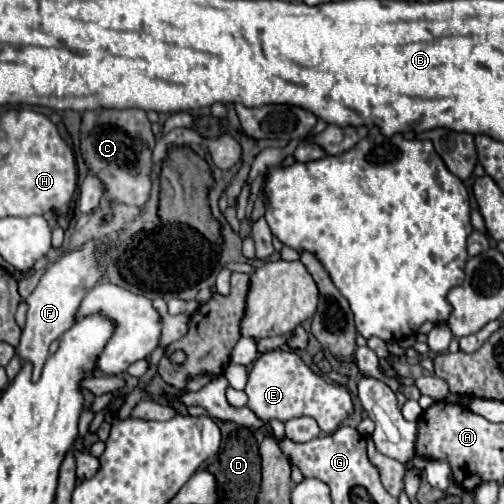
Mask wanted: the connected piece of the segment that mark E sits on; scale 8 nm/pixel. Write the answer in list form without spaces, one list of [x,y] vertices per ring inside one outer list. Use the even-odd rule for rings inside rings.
[[[272,350],[262,354],[250,368],[246,390],[248,408],[262,420],[278,418],[282,422],[298,416],[312,416],[322,432],[334,432],[342,420],[354,412],[348,386],[326,382],[294,350]]]

